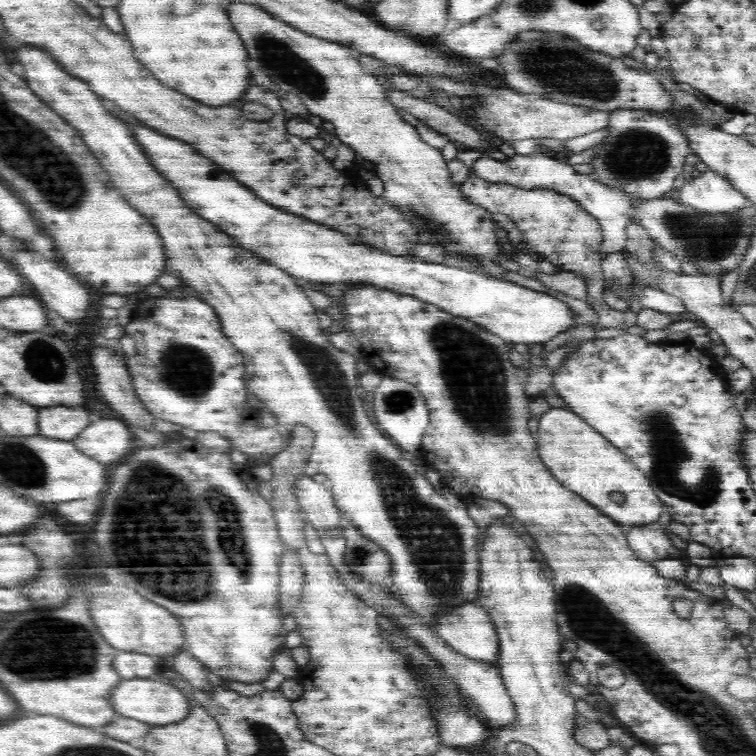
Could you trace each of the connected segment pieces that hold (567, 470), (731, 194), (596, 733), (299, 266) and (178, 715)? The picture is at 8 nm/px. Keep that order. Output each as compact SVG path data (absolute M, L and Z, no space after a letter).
M550 407L543 412L539 418L540 424L537 425L537 433L539 441L539 455L547 469L572 492L580 494L586 502L590 502L600 512L610 516L625 528L640 527L642 525L656 526L656 522L667 509L666 505L650 490L648 480L644 478L644 473L636 468L636 464L632 462L630 457L626 456L616 446L612 446L603 434L596 432L593 426L590 426L583 418L580 418L572 411L568 411L561 407Z
M708 168L692 182L685 182L678 202L702 211L733 212L737 208L744 208L749 200L742 192L732 187L724 176Z
M577 714L574 721L574 740L592 751L599 751L610 745L613 734L612 730L604 726L602 723L588 720L586 716Z
M134 128L136 139L150 157L153 166L178 190L183 202L224 228L224 234L236 239L239 246L258 254L265 261L280 267L288 274L310 282L323 284L366 284L406 294L429 305L436 305L451 315L464 317L496 334L509 344L526 344L540 348L564 330L576 328L577 314L564 302L536 290L488 278L457 267L428 262L418 257L394 255L358 242L347 232L314 223L303 215L282 212L232 180L226 172L208 158L198 154L188 143L167 137L148 128Z
M123 679L109 696L116 713L122 717L134 718L150 725L172 725L186 720L193 712L193 702L182 689L168 682L148 679Z

